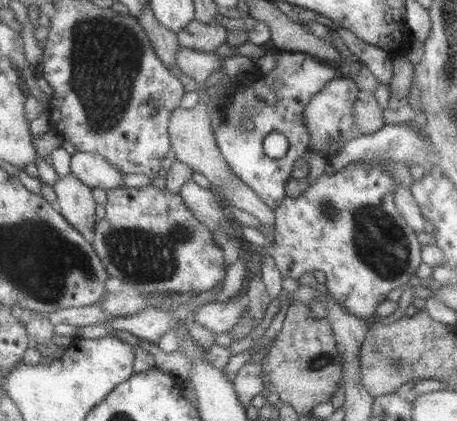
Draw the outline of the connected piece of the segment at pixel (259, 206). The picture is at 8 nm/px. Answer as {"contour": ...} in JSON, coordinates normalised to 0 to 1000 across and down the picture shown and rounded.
{"contour":[[[438,238],[422,257],[398,259],[396,254],[385,254],[376,261],[370,276],[365,316],[372,352],[381,359],[381,380],[407,390],[420,409],[444,413],[464,442],[481,444],[492,456],[495,475],[503,489],[551,508],[573,534],[597,537],[602,530],[597,499],[573,482],[569,470],[556,461],[556,454],[519,423],[497,394],[475,349],[470,311],[460,302],[455,268]]]}

